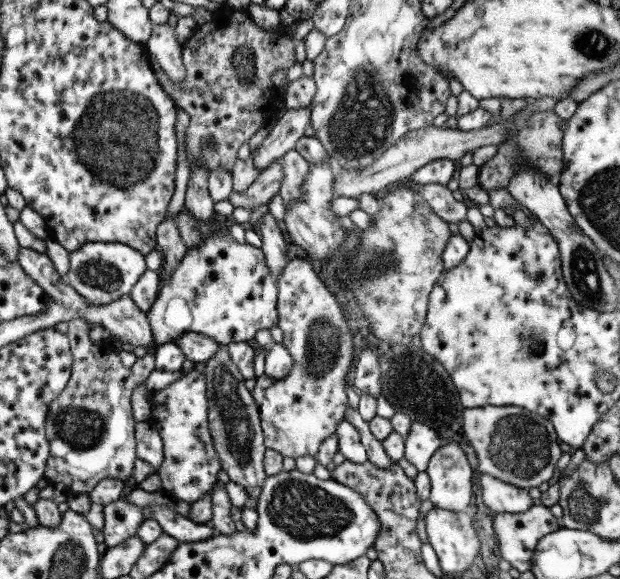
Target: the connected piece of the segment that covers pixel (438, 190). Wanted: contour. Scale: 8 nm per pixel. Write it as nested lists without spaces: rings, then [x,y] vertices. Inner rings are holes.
[[[439,183],[421,185],[419,194],[430,209],[446,223],[458,223],[465,219],[467,207],[452,198],[451,191]]]

